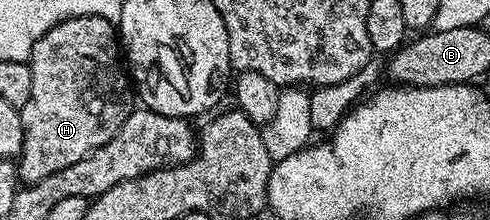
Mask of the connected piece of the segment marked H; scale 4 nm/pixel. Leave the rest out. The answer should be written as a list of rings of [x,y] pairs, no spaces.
[[[99,16],[70,17],[52,26],[33,45],[28,64],[31,68],[31,96],[27,104],[20,107],[23,148],[16,163],[20,181],[25,184],[43,180],[43,176],[51,176],[51,172],[59,172],[67,168],[67,164],[75,164],[75,160],[85,158],[95,148],[107,144],[135,109],[135,94],[123,65],[118,31],[114,23]]]

